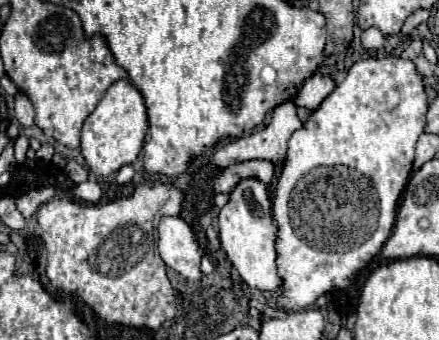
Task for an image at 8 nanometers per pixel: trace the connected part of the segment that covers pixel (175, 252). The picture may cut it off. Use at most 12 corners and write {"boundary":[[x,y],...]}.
{"boundary":[[164,217],[158,249],[190,281],[204,277],[202,251],[180,217]]}

